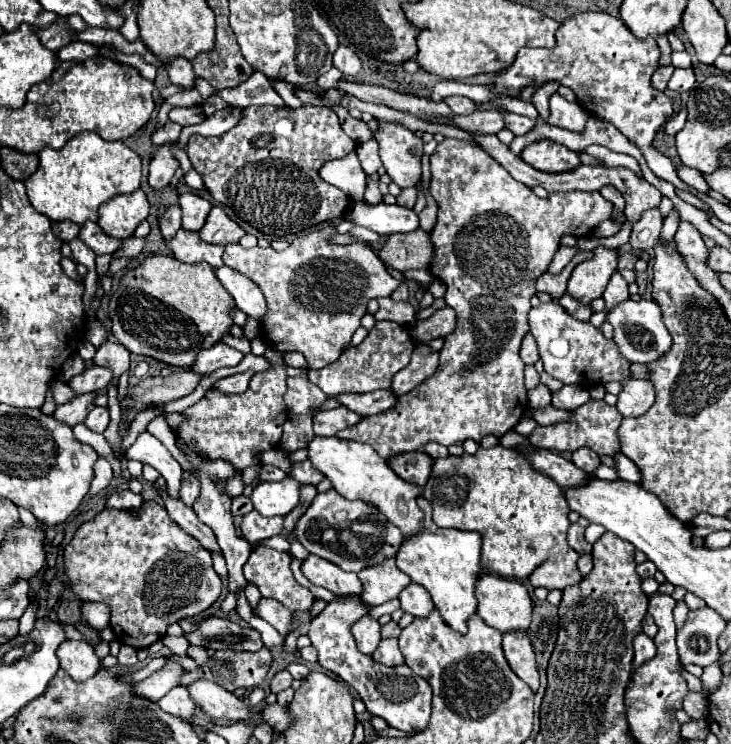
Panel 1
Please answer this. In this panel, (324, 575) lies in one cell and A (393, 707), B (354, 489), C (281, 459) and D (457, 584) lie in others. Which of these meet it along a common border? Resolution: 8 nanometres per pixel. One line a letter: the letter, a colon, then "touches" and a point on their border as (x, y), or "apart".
A: touches (348, 595)
B: apart
C: apart
D: apart

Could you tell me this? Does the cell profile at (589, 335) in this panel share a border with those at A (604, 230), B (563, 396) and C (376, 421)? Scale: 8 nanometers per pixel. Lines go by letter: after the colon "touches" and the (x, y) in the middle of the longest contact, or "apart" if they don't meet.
A: apart
B: touches (577, 383)
C: touches (527, 319)

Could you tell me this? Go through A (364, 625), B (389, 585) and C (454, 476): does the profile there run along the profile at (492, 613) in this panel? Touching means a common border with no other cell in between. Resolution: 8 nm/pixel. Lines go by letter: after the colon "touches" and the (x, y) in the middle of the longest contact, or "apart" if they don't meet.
A: apart
B: apart
C: touches (504, 576)

